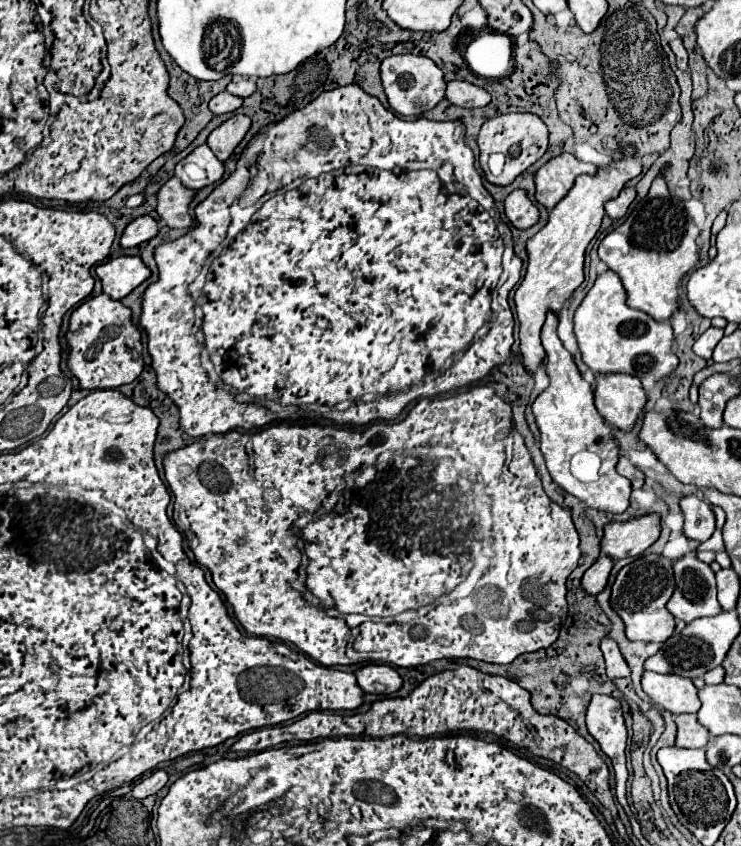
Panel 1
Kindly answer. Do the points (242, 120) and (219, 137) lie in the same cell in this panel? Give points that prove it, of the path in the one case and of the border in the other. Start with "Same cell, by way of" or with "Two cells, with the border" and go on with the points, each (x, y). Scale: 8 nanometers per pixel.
Same cell, by way of (234, 135)

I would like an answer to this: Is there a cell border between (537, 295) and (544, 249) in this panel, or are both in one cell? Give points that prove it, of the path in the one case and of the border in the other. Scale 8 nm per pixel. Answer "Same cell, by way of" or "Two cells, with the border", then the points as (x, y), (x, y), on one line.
Same cell, by way of (542, 272)

